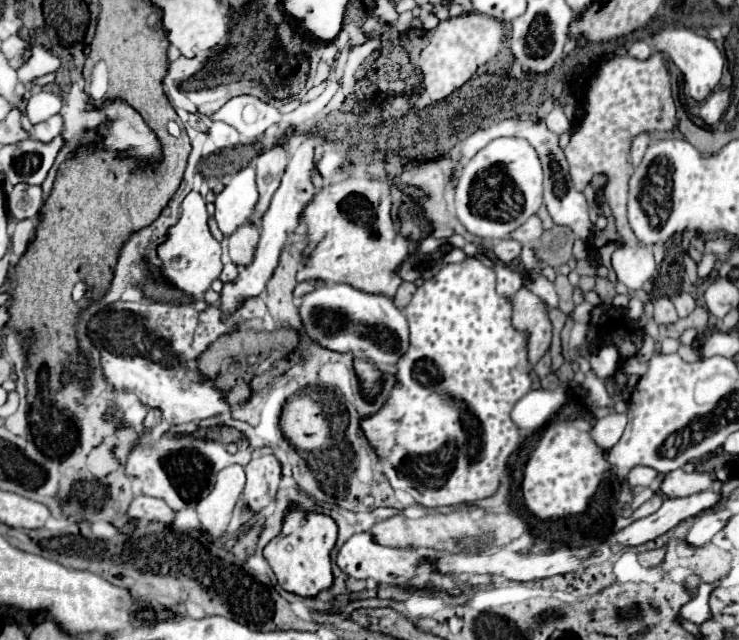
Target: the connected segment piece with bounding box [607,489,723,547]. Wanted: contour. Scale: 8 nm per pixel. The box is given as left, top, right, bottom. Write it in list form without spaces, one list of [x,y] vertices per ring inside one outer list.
[[[713,489],[695,493],[695,495],[687,495],[687,497],[665,499],[657,513],[653,513],[645,519],[639,519],[635,523],[631,523],[629,527],[621,529],[607,543],[613,547],[613,545],[641,545],[641,543],[653,541],[655,537],[659,537],[659,535],[667,533],[669,529],[673,529],[675,525],[679,525],[681,521],[715,507],[721,499],[723,499],[721,493],[713,491]]]

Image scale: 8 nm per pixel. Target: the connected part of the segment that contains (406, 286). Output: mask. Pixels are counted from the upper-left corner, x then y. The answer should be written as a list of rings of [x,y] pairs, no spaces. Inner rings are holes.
[[[401,283],[399,291],[397,291],[395,299],[393,299],[393,301],[397,303],[397,307],[399,307],[399,309],[403,309],[403,307],[407,305],[407,301],[409,301],[409,297],[411,297],[413,289],[415,289],[415,283]]]

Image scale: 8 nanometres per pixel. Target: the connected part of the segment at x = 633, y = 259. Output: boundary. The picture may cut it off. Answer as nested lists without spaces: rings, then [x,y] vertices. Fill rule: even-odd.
[[[621,245],[611,257],[617,281],[621,281],[627,289],[641,289],[647,281],[655,277],[657,265],[653,259],[653,251],[649,247],[631,247]]]

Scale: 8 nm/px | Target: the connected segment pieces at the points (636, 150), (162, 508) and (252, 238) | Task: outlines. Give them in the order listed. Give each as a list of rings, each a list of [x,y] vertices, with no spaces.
[[[641,133],[633,139],[633,143],[631,143],[631,165],[633,167],[637,167],[637,163],[641,163],[641,155],[645,153],[645,147],[649,145],[649,141],[651,141],[649,133]]]
[[[139,495],[135,497],[129,507],[127,507],[127,515],[131,519],[143,519],[143,521],[161,521],[161,523],[169,523],[175,513],[167,507],[165,501],[155,499],[155,497],[147,497],[147,495]]]
[[[255,223],[241,225],[233,235],[229,235],[229,257],[237,265],[247,265],[253,259],[259,241],[259,227]]]

